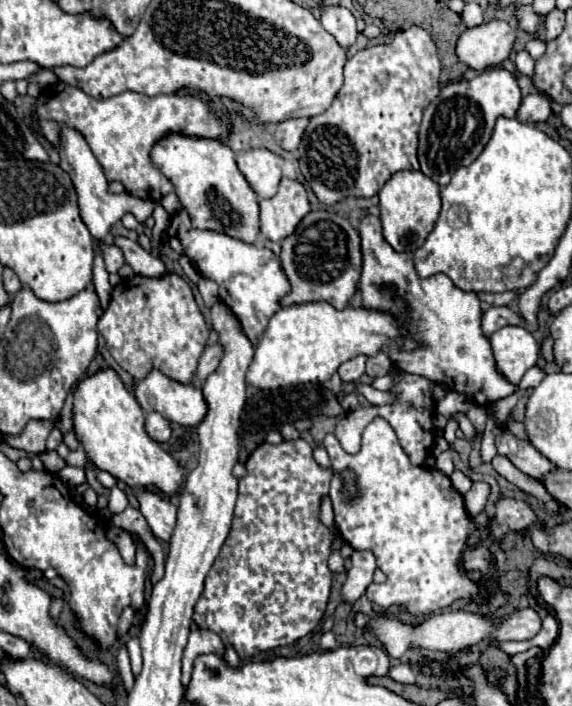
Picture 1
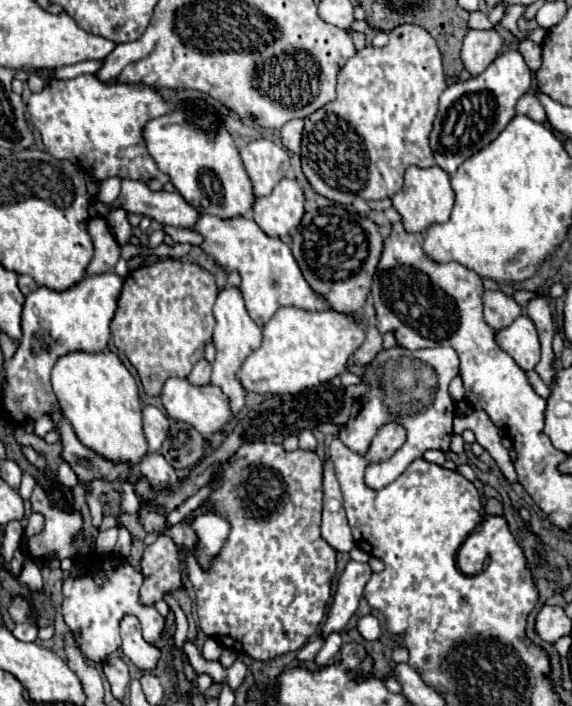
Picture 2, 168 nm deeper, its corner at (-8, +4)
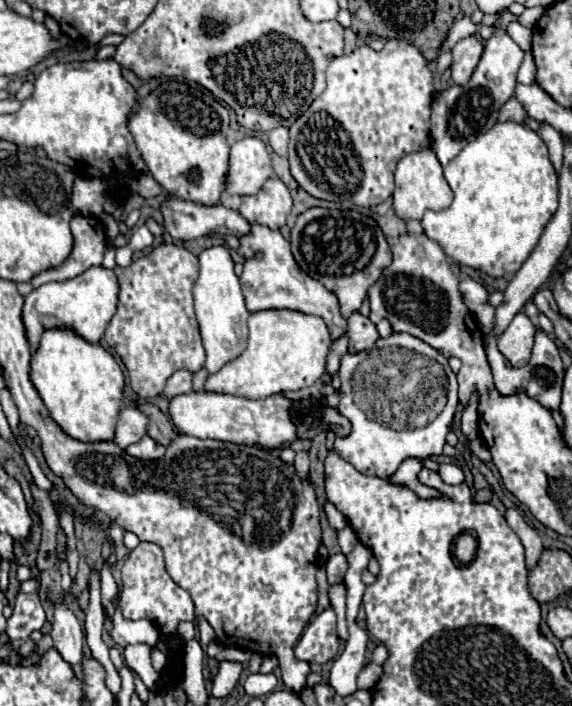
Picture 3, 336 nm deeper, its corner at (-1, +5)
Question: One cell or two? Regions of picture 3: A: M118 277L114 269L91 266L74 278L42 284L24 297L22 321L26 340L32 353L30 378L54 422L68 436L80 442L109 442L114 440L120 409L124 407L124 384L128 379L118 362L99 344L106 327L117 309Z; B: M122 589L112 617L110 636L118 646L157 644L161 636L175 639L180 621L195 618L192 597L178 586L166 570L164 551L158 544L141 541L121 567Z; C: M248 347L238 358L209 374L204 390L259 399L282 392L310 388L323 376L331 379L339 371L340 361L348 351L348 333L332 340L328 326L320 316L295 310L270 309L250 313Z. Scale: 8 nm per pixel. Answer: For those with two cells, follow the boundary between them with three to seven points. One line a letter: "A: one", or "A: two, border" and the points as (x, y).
A: two, border (98, 343), (87, 341), (69, 328), (52, 328), (41, 336), (39, 345), (32, 353)
B: two, border (118, 602), (121, 613), (125, 617), (150, 618), (159, 629), (161, 635)
C: two, border (333, 341), (326, 356), (326, 377)

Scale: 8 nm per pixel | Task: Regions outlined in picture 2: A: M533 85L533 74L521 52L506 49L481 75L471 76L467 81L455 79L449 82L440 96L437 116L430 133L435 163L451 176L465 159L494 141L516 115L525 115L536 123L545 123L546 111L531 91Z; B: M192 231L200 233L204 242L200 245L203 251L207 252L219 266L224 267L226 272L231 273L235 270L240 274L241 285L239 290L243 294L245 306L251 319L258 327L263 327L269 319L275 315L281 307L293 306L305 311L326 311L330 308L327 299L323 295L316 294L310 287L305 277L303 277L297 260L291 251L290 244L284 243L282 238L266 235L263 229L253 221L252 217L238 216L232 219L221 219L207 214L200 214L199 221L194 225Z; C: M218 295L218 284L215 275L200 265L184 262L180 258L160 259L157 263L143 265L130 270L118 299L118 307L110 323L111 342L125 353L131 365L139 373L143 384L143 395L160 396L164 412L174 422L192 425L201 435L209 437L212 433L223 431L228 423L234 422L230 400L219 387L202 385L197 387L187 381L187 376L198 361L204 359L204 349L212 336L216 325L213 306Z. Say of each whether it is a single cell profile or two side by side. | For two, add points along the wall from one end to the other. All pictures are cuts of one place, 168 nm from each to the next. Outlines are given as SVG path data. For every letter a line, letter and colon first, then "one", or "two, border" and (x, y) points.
A: two, border (530, 91), (525, 92), (516, 101), (514, 105), (514, 112), (516, 114)
B: one
C: two, border (185, 378), (170, 377), (163, 384), (160, 395)

